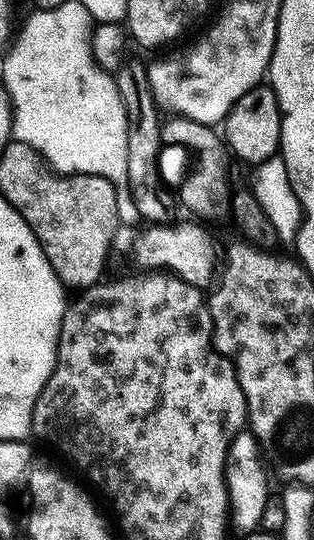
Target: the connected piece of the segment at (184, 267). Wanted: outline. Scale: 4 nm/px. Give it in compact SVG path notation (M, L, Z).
M179 224L176 228L168 226L147 226L147 229L135 240L135 245L131 248L131 260L137 267L143 268L144 273L159 274L167 273L179 277L186 284L191 284L200 290L206 289L206 284L210 285L217 276L217 256L215 260L215 250L211 246L211 240L207 237L207 232L199 224Z

